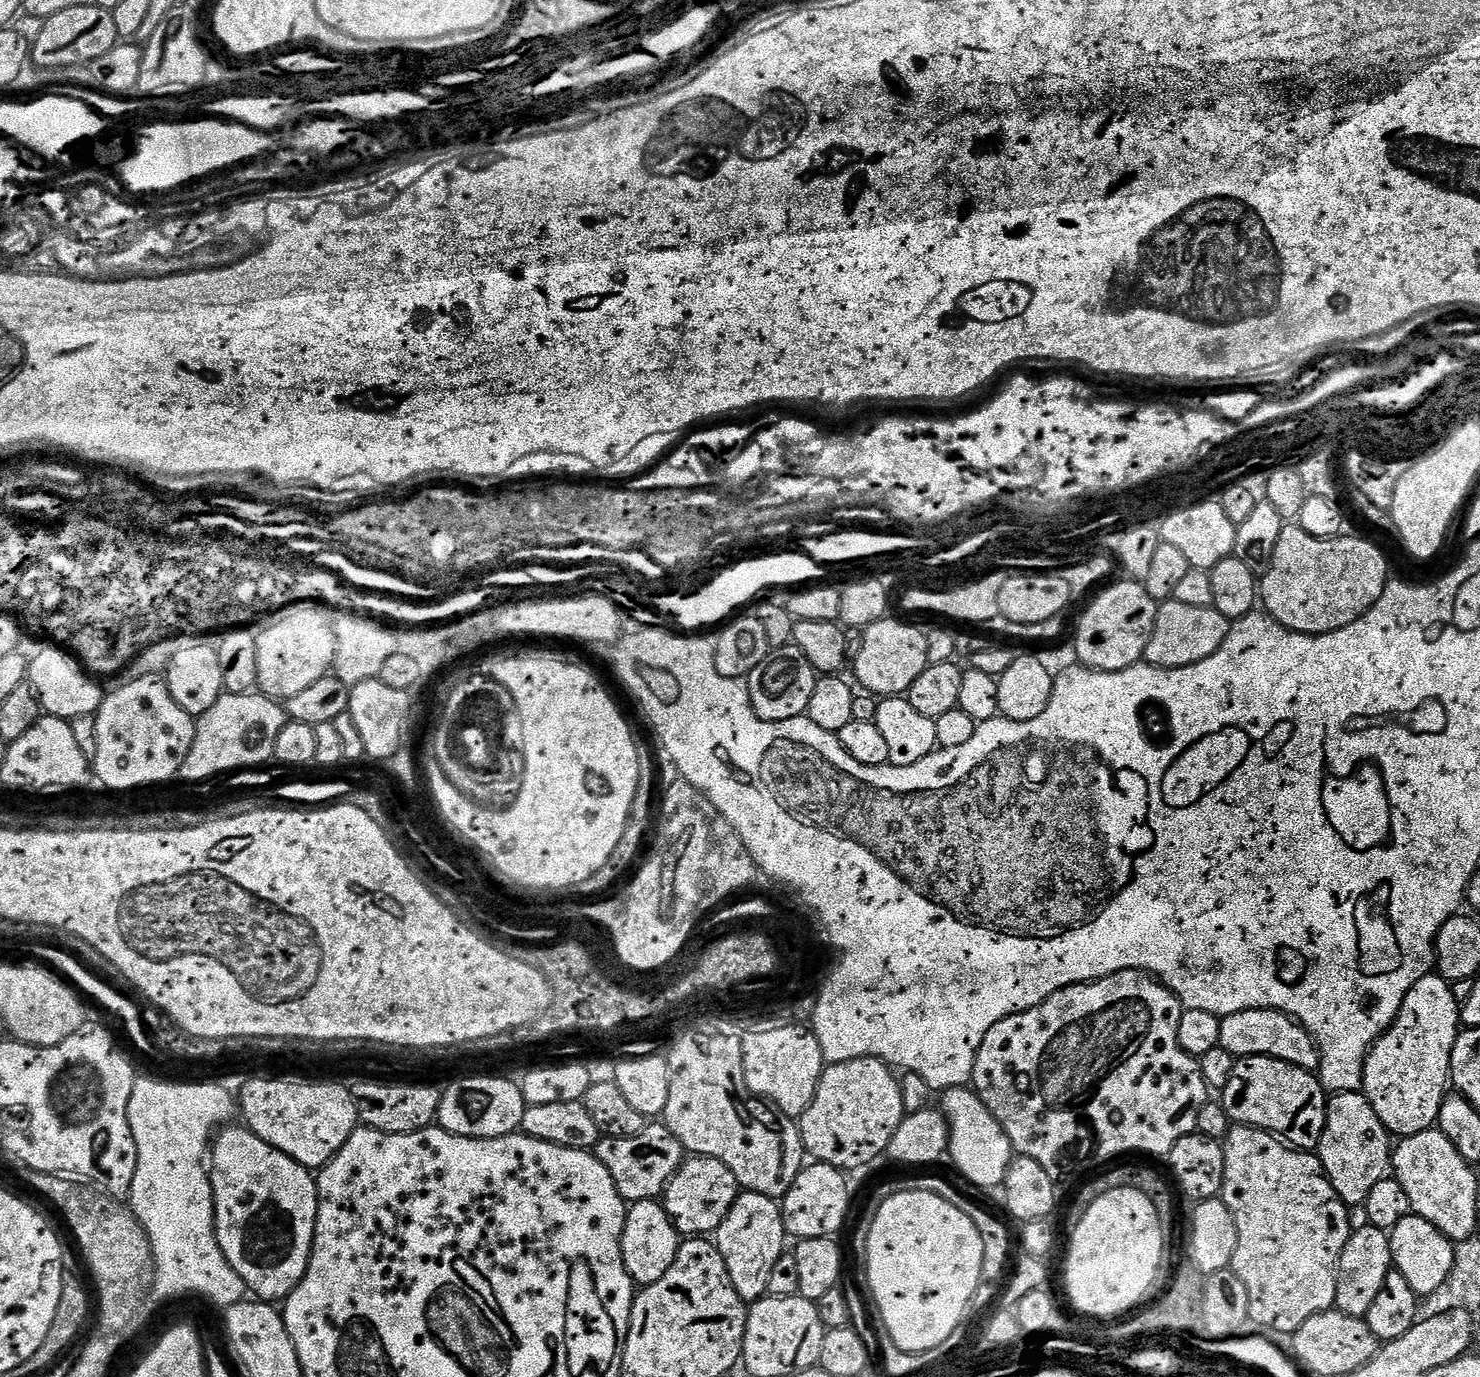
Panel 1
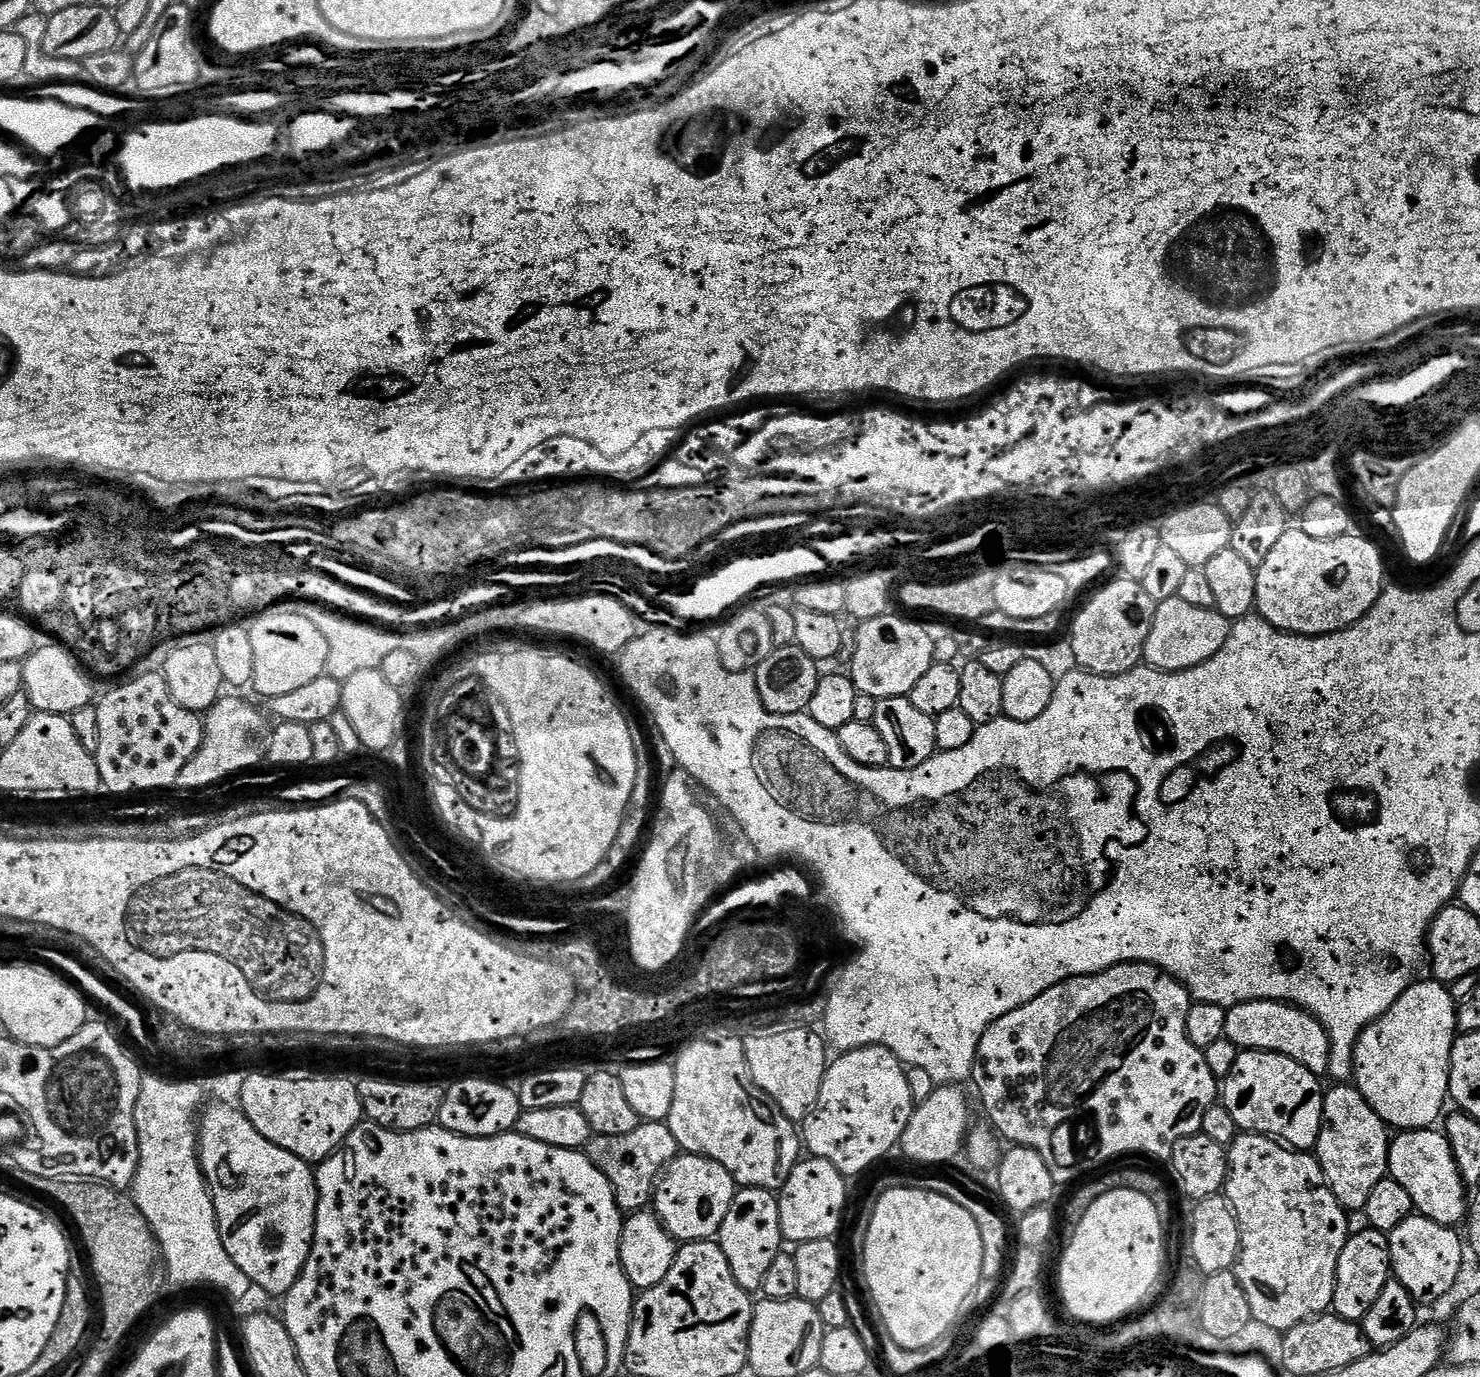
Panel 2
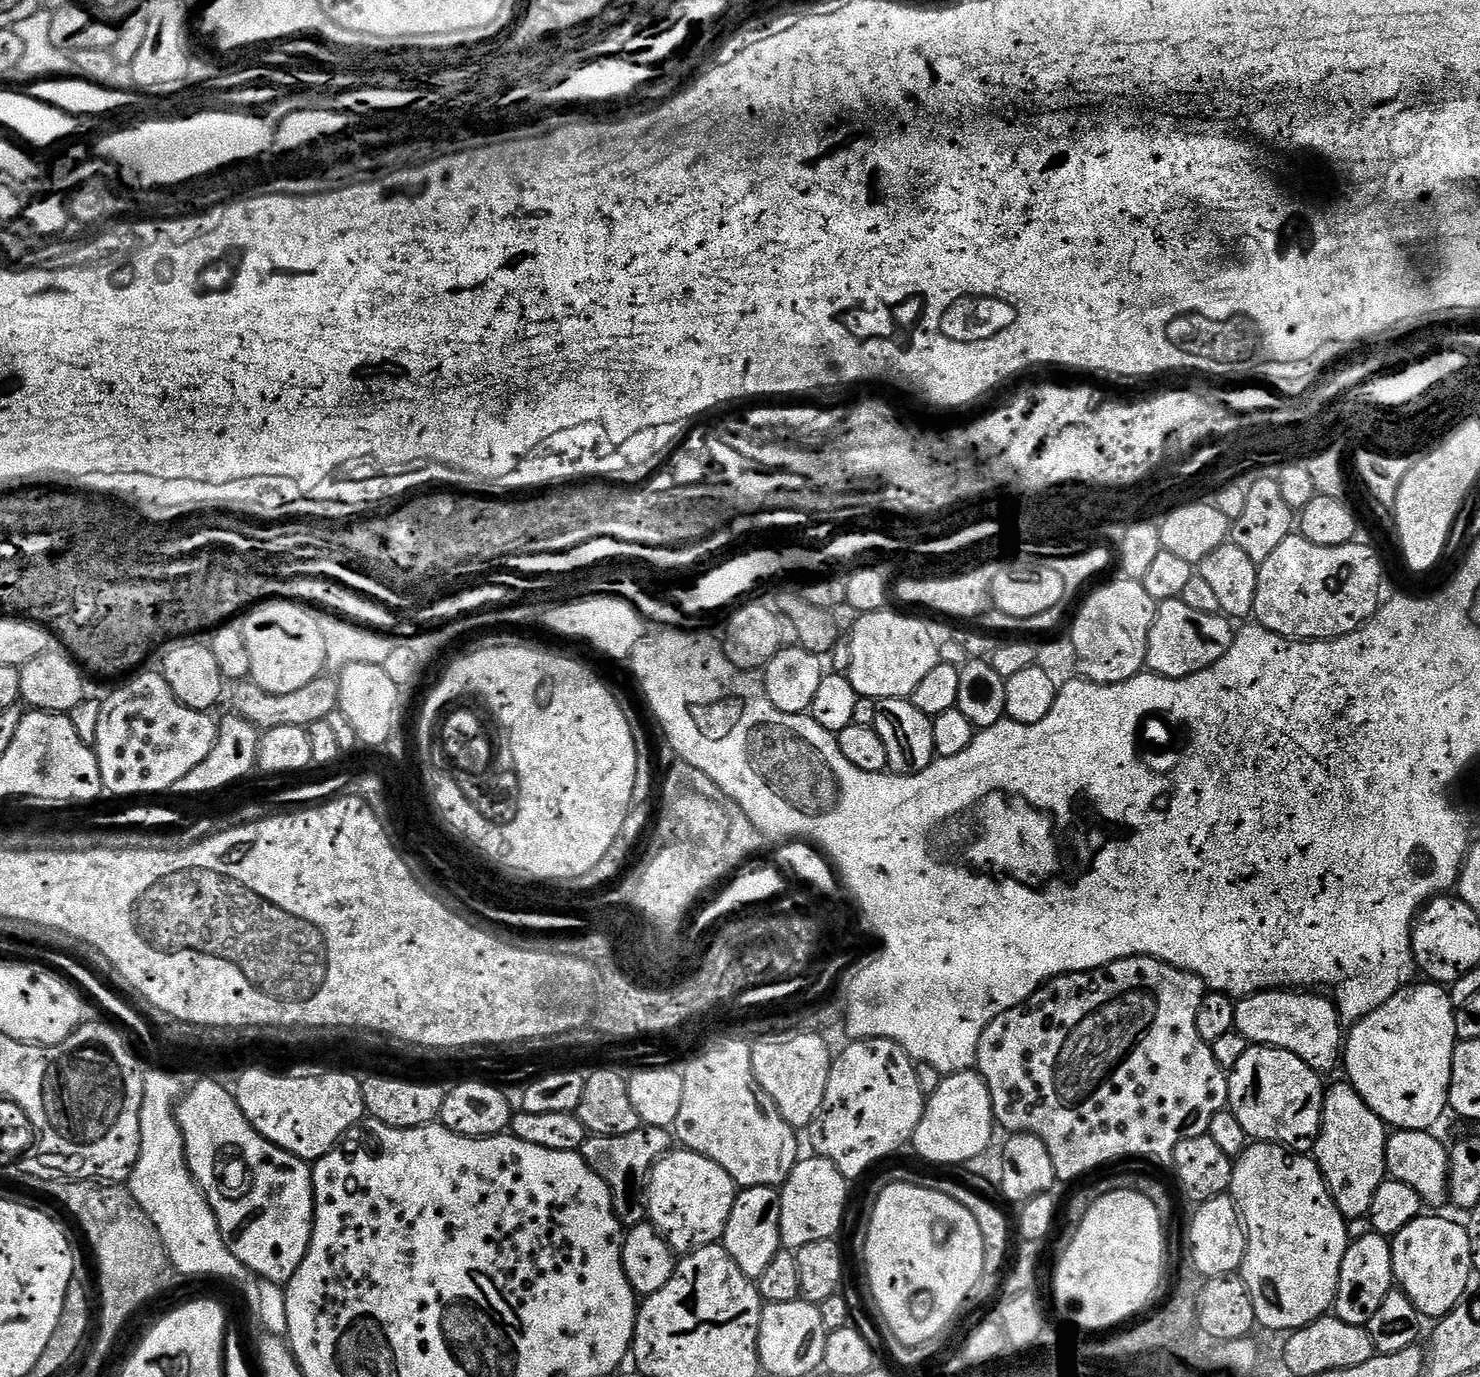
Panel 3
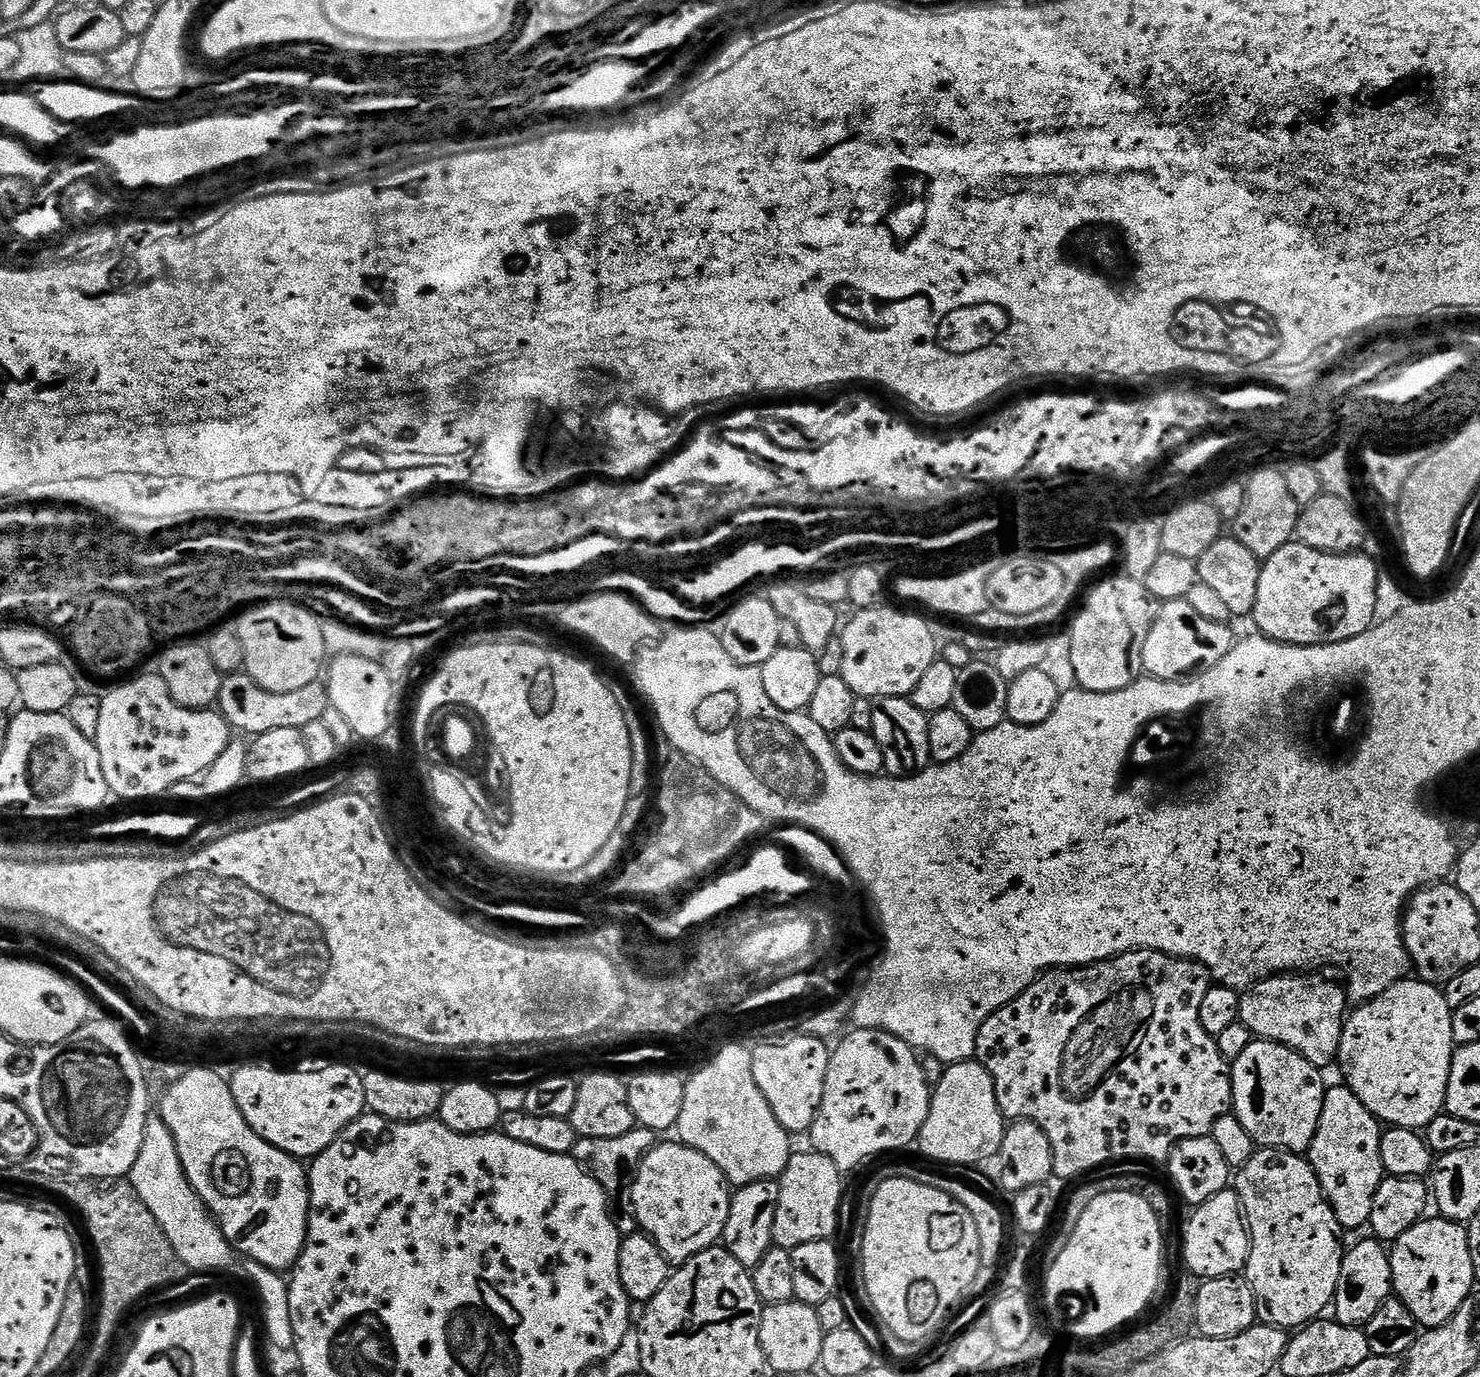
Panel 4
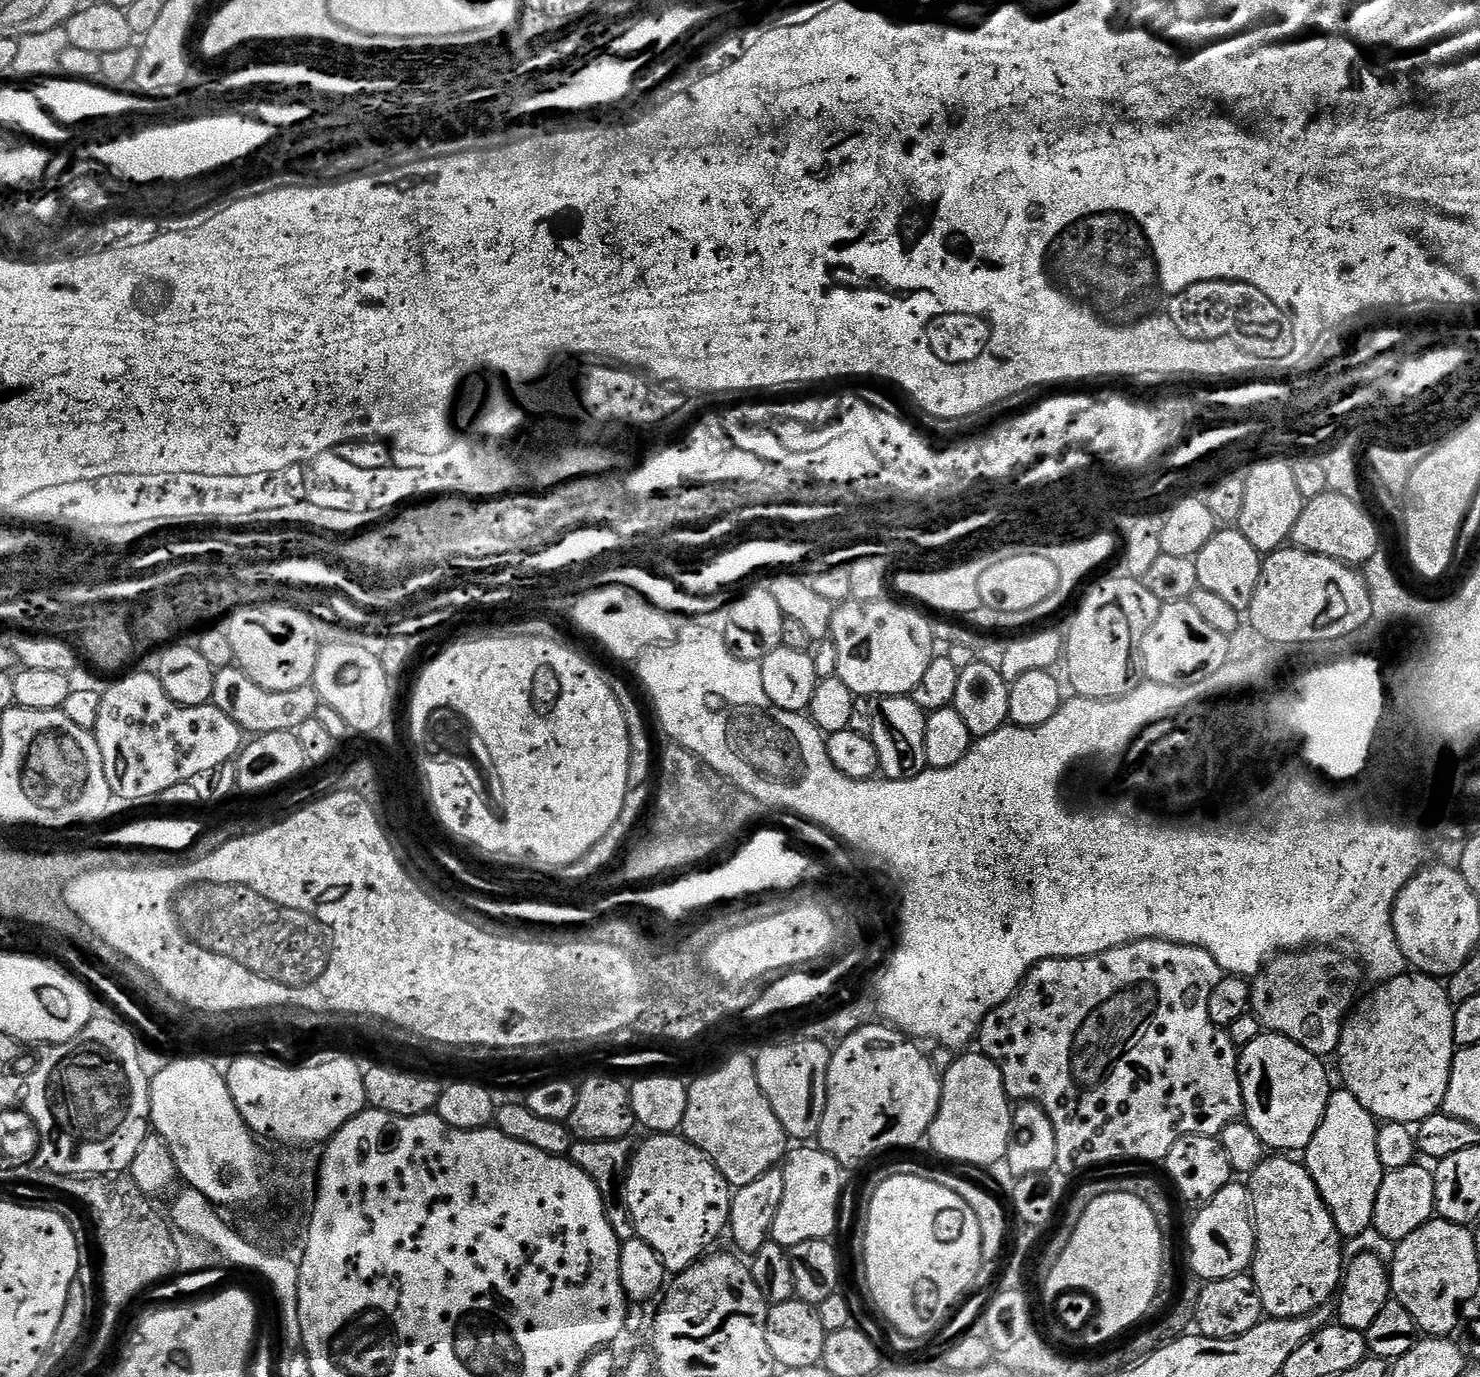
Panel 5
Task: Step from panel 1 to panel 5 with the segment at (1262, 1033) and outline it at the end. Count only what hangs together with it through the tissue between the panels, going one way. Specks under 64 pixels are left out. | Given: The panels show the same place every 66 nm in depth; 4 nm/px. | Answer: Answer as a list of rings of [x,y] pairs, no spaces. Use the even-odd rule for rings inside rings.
[[[1313,946],[1307,950],[1283,953],[1269,960],[1263,972],[1250,984],[1252,989],[1250,1008],[1260,1019],[1261,1025],[1269,1032],[1277,1032],[1280,1036],[1298,1042],[1303,1048],[1321,1058],[1328,1058],[1331,1052],[1333,1055],[1339,1049],[1345,1019],[1358,1000],[1356,991],[1360,988],[1361,961],[1355,955],[1347,956],[1340,951],[1344,950],[1336,946]]]

